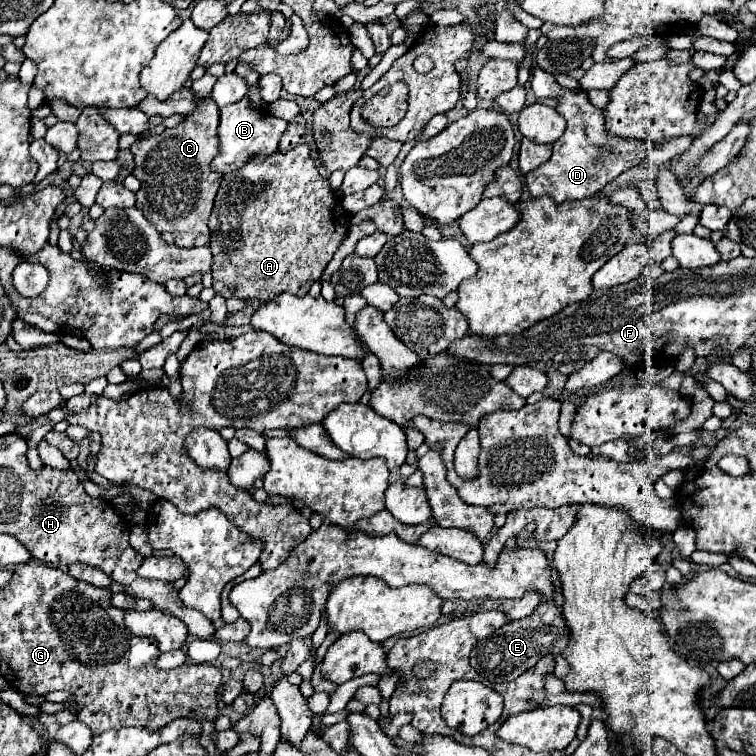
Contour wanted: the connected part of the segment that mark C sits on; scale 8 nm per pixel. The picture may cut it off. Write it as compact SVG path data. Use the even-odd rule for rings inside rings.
M197 98L199 106L177 128L167 128L161 134L151 134L137 140L131 146L135 168L133 176L141 182L137 196L137 208L153 222L157 232L171 232L179 248L209 246L209 216L217 190L221 186L221 174L211 170L211 162L217 156L217 126L219 108L213 100Z

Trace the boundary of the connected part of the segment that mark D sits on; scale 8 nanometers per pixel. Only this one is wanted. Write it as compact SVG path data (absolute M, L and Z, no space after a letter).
M531 66L529 70L531 70L531 90L535 92L535 96L537 98L557 96L561 100L557 112L567 120L565 134L557 142L553 142L553 156L525 176L527 188L533 198L549 196L559 204L565 200L589 198L603 186L607 186L615 176L639 164L653 148L653 144L645 140L623 140L611 136L603 124L603 110L593 106L583 90L565 92L551 74L539 70L537 66Z

